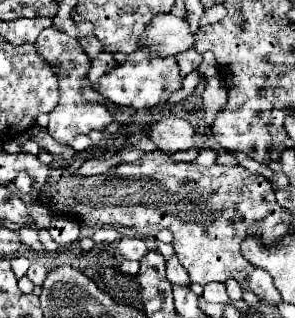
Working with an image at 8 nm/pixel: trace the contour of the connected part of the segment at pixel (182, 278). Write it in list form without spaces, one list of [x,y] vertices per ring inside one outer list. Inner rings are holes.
[[[171,257],[171,259],[167,259],[167,279],[169,279],[171,283],[189,285],[187,271],[185,271],[185,267],[179,263],[179,259],[177,259],[177,257]]]

